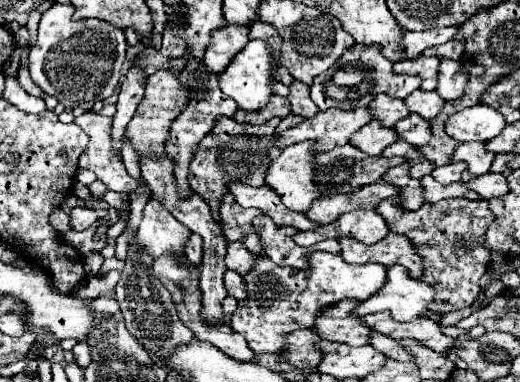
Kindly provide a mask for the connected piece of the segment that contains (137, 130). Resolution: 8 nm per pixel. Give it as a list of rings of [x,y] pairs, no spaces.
[[[158,70],[158,74],[148,78],[144,100],[140,102],[134,118],[126,126],[126,138],[132,142],[138,156],[142,156],[142,158],[148,156],[154,160],[160,158],[160,154],[164,152],[164,142],[166,142],[170,122],[186,108],[186,98],[188,98],[188,94],[182,90],[178,78],[172,76],[168,70]]]

